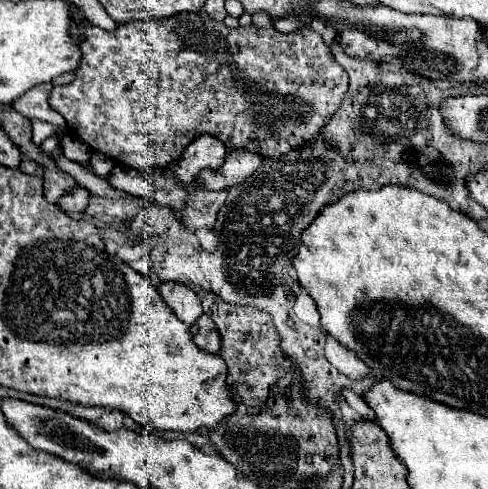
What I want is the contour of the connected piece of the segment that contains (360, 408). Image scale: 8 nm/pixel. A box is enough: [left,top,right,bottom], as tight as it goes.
[343,390,375,420]

